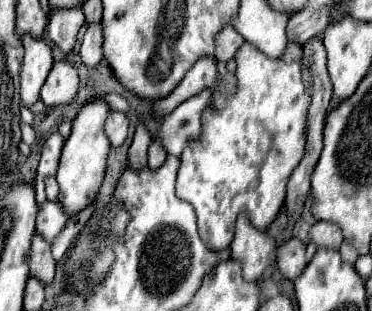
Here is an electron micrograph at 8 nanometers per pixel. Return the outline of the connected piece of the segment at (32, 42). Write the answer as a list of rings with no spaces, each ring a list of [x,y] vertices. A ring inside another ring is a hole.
[[[22,37],[24,61],[20,69],[20,99],[24,107],[32,107],[38,101],[42,83],[52,69],[52,47],[42,39]]]

